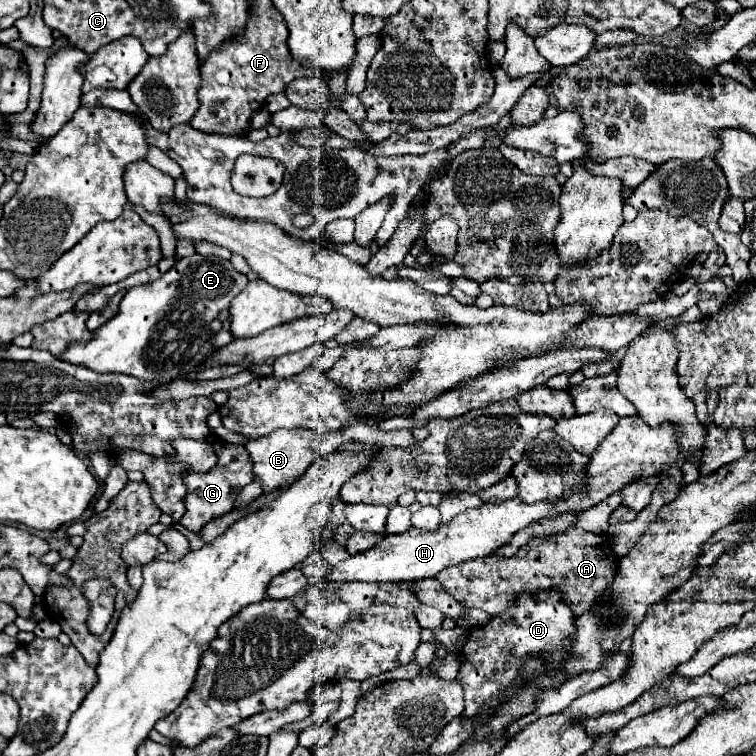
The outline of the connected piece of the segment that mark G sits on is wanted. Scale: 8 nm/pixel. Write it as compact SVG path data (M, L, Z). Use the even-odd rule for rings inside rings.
M224 445L224 449L220 449L220 465L216 465L212 473L190 473L186 513L180 519L180 525L190 533L198 533L206 523L230 513L238 493L246 483L252 483L252 463L248 461L248 451L244 445Z

